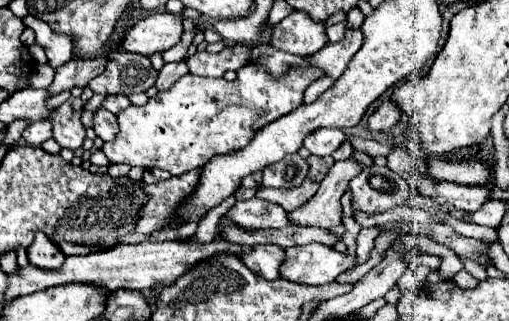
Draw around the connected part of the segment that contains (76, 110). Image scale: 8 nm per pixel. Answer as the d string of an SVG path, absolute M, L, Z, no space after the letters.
M70 98L62 106L58 106L48 118L52 124L52 138L70 150L78 150L86 138L86 130L80 122L82 116L82 100Z

